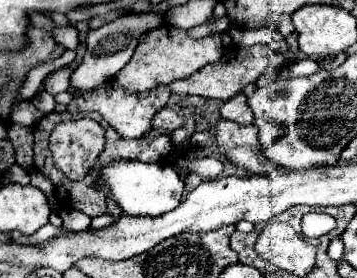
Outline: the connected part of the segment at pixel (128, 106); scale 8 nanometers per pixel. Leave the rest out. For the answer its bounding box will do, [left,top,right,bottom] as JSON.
[67,79,171,139]

